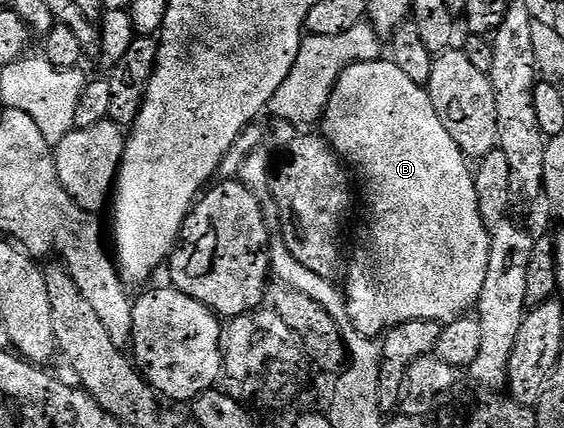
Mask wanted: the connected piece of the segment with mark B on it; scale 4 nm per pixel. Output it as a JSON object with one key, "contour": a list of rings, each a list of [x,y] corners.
{"contour":[[[380,57],[375,60],[367,60],[364,63],[353,63],[341,72],[335,87],[328,97],[327,108],[322,115],[322,134],[331,144],[340,160],[352,163],[363,174],[363,195],[367,198],[367,211],[371,216],[367,219],[367,243],[371,251],[359,251],[355,260],[351,263],[351,272],[347,275],[347,304],[345,310],[353,321],[358,333],[367,336],[379,337],[388,329],[398,326],[400,323],[413,322],[416,319],[433,319],[438,321],[454,321],[464,313],[476,306],[479,294],[485,285],[485,273],[489,269],[489,253],[491,252],[491,237],[487,226],[481,221],[481,213],[477,209],[477,189],[475,177],[469,164],[469,159],[458,147],[449,131],[442,124],[433,107],[433,101],[428,95],[428,88],[422,83],[413,81],[405,69],[401,69],[398,62],[390,58]]]}

